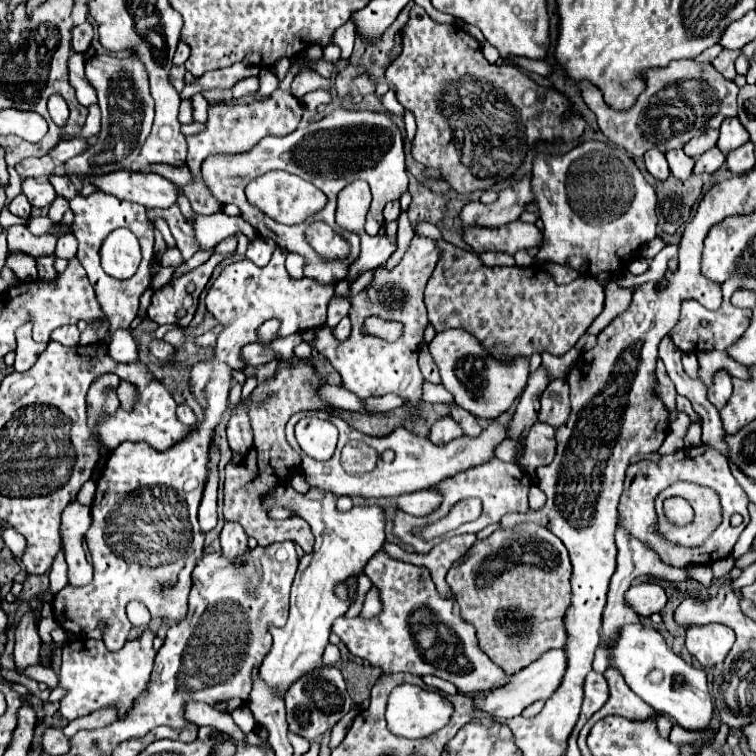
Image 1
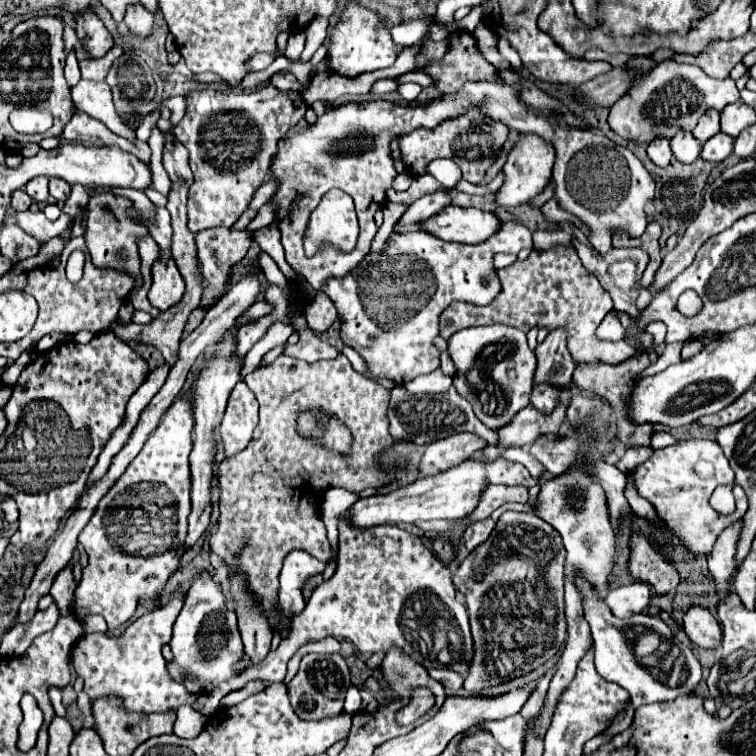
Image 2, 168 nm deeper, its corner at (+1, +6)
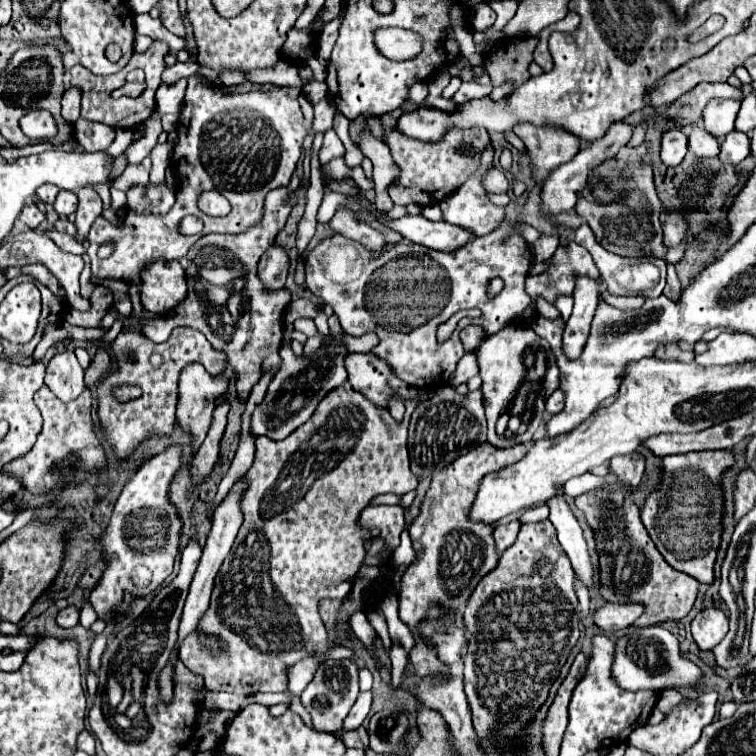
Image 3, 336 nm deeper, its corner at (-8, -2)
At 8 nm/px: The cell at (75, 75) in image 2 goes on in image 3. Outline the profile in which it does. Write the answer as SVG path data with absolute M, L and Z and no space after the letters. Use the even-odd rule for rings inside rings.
M71 87L65 91L63 95L63 109L61 109L61 115L67 123L75 125L75 121L79 119L79 111L81 111L81 95Z

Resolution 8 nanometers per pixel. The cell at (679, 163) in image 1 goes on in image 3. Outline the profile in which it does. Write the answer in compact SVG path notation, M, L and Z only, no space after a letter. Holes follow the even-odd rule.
M695 125L689 131L689 149L697 157L717 157L719 155L719 141L709 131Z

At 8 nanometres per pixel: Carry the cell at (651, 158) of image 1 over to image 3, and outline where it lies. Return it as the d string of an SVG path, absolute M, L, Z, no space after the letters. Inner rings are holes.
M673 127L663 133L663 143L661 143L661 159L665 165L679 165L687 153L687 135Z

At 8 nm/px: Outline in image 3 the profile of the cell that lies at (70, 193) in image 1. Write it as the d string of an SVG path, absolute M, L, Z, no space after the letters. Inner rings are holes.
M59 191L57 199L53 203L53 209L59 215L71 215L71 213L75 213L75 209L77 209L77 195L71 193L71 191Z

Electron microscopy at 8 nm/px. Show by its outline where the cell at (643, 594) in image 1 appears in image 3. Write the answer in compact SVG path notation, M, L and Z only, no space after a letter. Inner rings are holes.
M607 603L599 607L593 613L593 623L603 631L603 633L615 633L621 631L639 617L641 605L617 605L617 603Z

